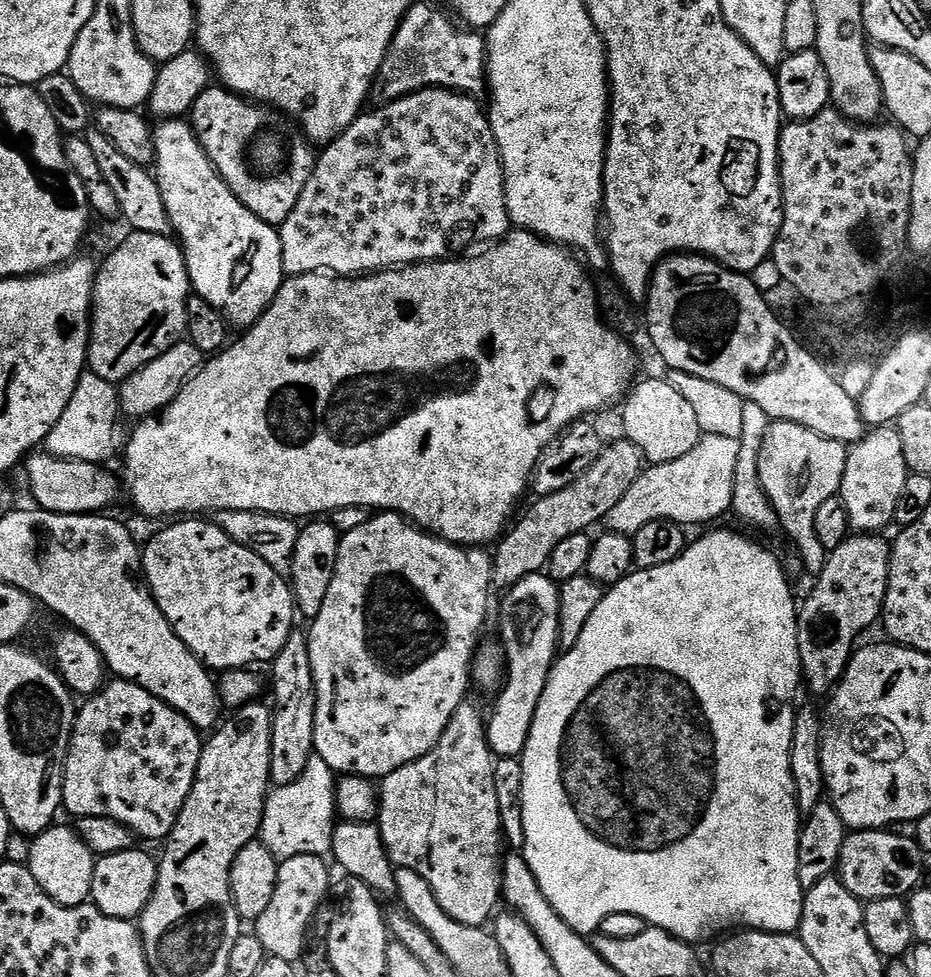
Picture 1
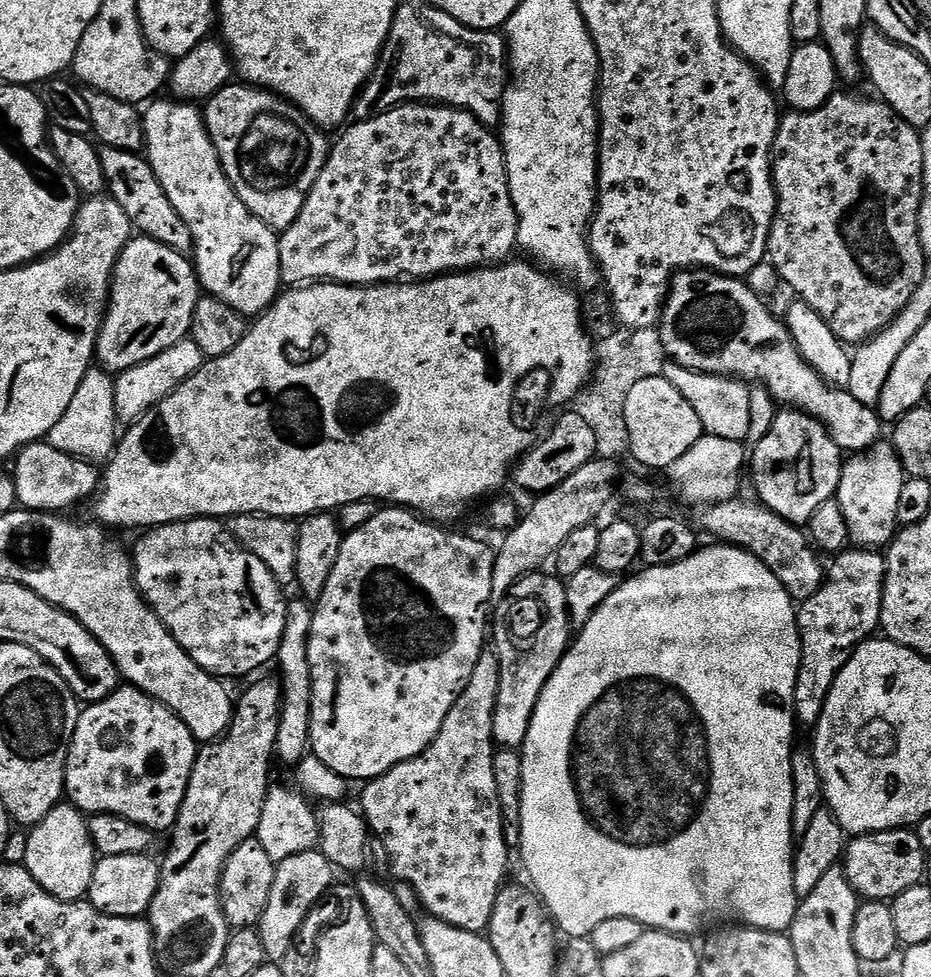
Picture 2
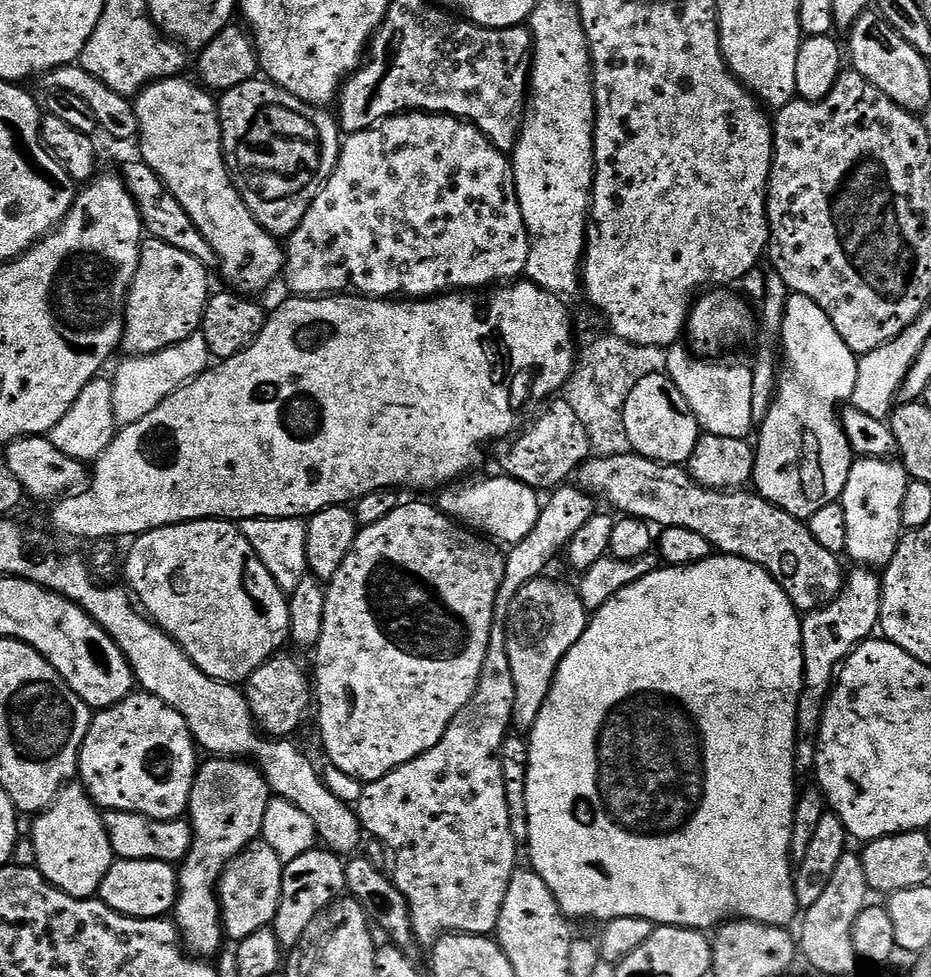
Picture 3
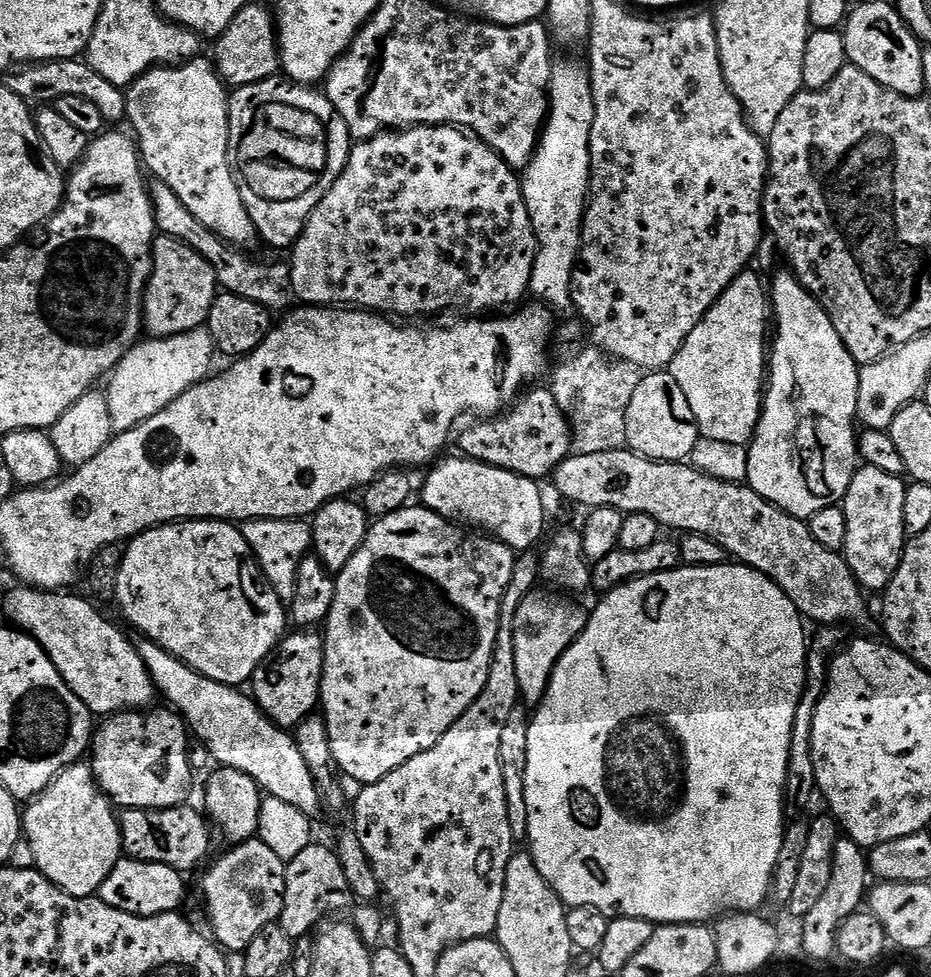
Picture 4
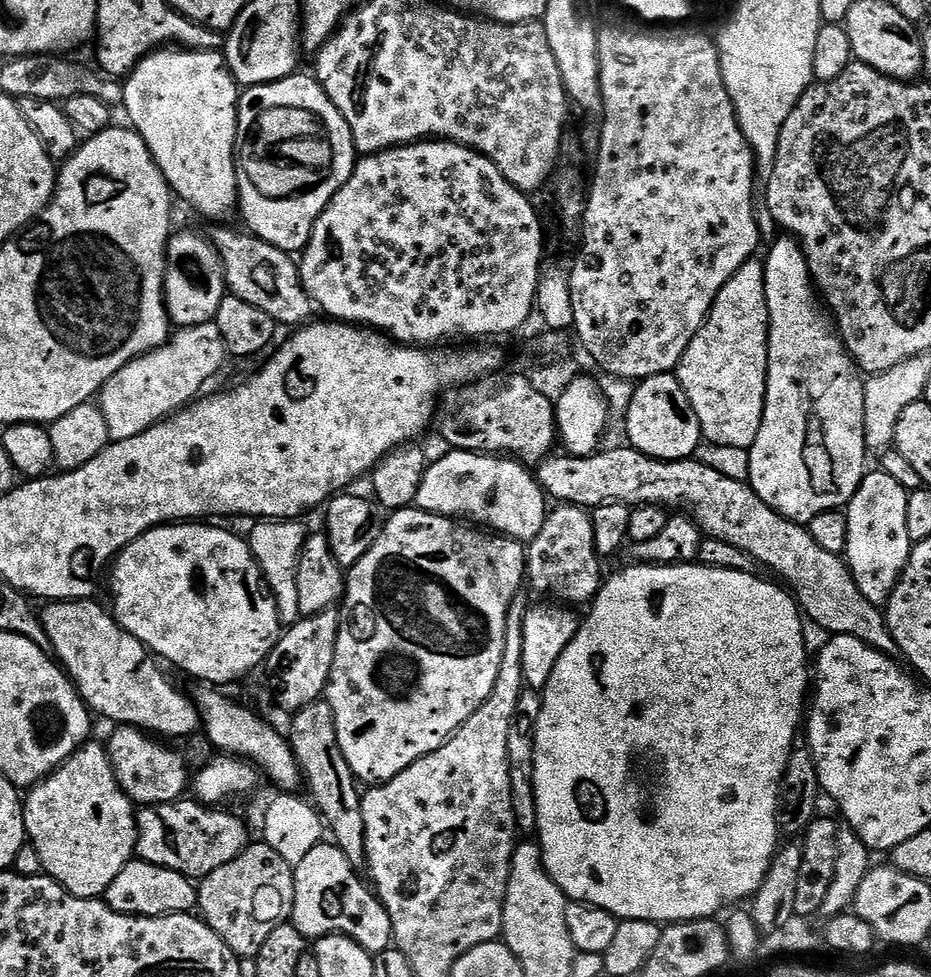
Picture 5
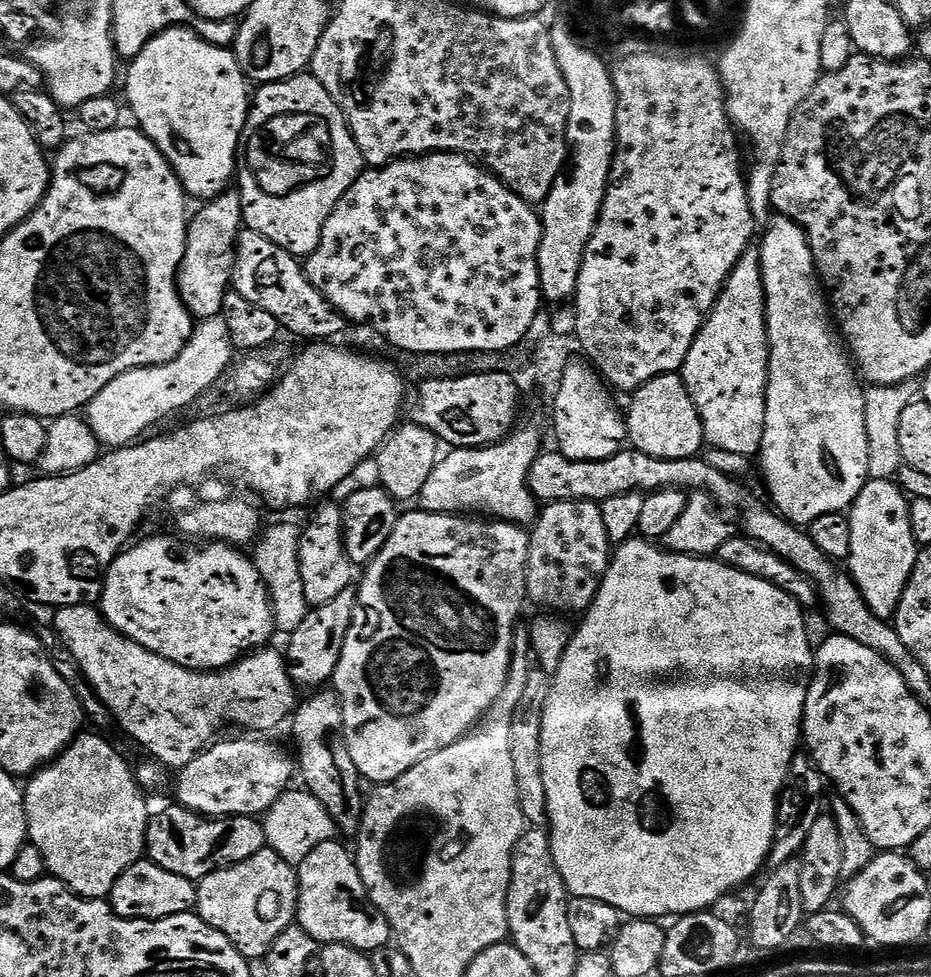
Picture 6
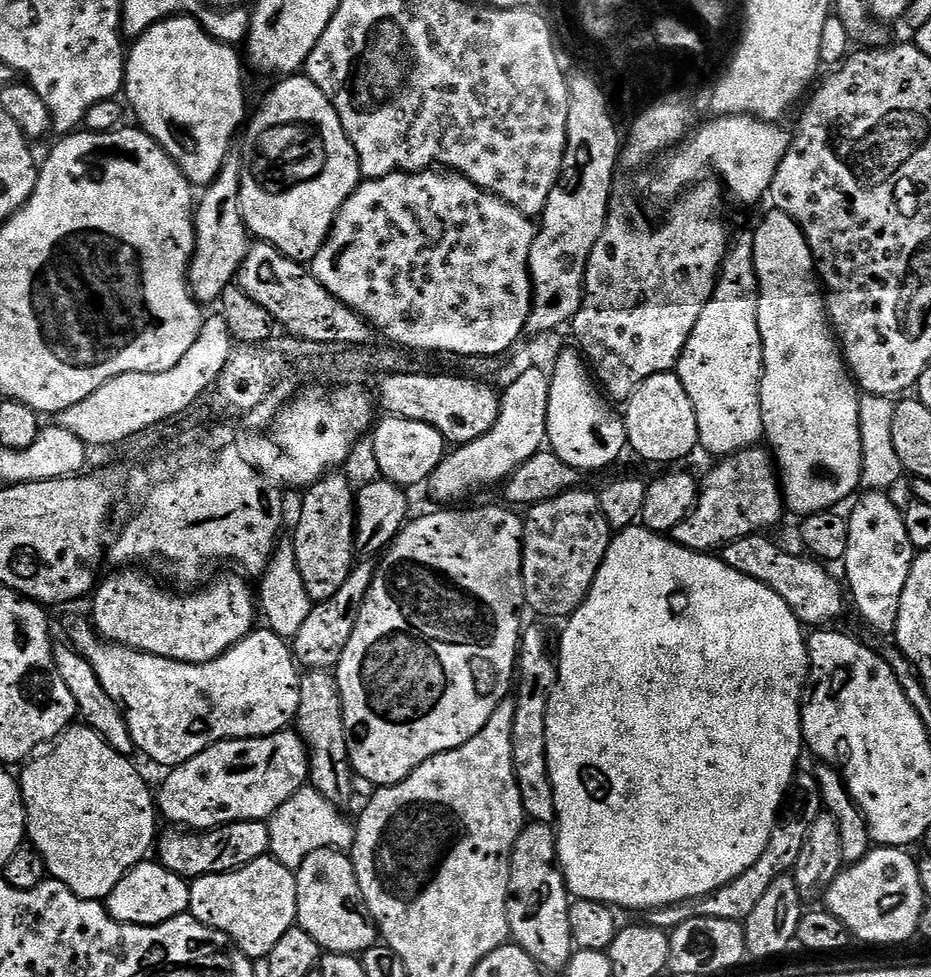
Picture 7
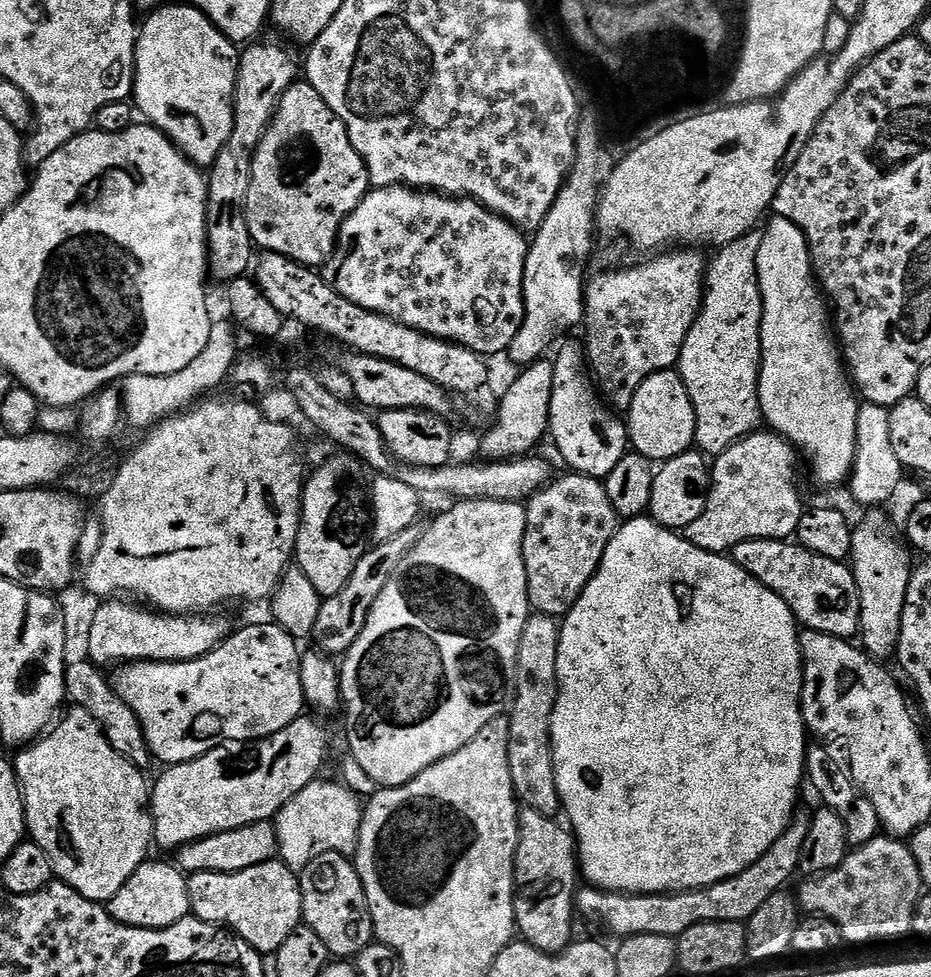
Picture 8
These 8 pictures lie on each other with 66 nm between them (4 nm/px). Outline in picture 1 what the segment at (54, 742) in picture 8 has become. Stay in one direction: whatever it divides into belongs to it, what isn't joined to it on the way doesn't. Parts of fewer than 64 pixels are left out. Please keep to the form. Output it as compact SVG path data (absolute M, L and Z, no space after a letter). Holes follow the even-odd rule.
M53 826L41 832L31 841L26 866L34 874L38 886L42 886L42 890L46 890L46 894L50 894L50 898L54 898L54 902L67 908L73 908L79 904L89 903L96 862L97 857L92 855L86 842L82 842L75 827Z

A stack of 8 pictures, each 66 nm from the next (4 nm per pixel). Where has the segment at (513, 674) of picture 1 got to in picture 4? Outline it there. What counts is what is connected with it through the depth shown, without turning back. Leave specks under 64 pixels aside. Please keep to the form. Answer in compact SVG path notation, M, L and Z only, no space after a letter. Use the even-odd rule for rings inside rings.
M538 588L528 594L518 606L514 620L514 658L521 699L526 704L528 702L531 705L529 707L537 707L544 699L545 690L562 653L580 636L588 624L587 611L584 612L571 600L573 600L571 597L557 591Z

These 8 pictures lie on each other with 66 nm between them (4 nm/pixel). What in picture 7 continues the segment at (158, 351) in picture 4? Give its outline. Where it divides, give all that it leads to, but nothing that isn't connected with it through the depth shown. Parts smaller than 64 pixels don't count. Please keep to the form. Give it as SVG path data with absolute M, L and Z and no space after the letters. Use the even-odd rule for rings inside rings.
M209 315L200 328L194 346L186 350L186 355L182 357L182 362L178 362L178 366L162 370L158 374L131 372L110 378L110 382L98 386L98 390L94 390L90 398L59 413L58 424L77 435L87 446L106 446L107 443L121 442L122 438L127 438L146 426L181 413L200 394L209 391L222 374L233 349L234 341L223 316Z

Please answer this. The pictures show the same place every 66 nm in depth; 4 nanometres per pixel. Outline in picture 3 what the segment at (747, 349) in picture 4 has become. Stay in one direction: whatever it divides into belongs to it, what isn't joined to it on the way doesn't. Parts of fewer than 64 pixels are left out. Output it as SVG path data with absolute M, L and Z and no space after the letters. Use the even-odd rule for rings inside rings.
M672 346L667 349L668 368L666 371L682 390L682 398L690 402L690 410L694 418L700 424L701 429L710 435L718 435L720 438L736 438L748 440L753 435L753 369L744 364L719 364L716 358L701 358L687 347Z

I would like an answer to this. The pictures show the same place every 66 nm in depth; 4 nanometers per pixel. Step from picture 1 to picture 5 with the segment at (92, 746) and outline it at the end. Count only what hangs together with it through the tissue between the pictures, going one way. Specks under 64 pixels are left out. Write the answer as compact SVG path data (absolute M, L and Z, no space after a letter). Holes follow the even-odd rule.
M120 726L115 730L117 732L106 740L108 758L115 780L133 805L165 804L171 800L179 800L185 795L190 784L190 772L188 776L183 758L172 749L175 747L165 746L149 738L138 728Z

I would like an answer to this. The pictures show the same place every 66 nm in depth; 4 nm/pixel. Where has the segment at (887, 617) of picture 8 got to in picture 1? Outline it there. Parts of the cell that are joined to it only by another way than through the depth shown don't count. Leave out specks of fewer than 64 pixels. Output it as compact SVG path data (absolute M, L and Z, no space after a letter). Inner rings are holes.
M873 427L865 431L864 437L848 448L846 470L838 493L846 506L849 525L860 534L883 533L883 528L894 521L894 509L909 474L902 454L902 438L895 427Z

